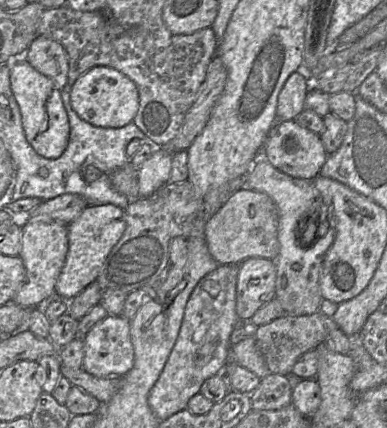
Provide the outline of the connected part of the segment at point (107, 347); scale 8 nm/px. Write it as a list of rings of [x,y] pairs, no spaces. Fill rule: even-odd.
[[[107,315],[85,336],[82,369],[96,377],[122,377],[134,365],[134,348],[130,334],[130,320],[122,315]]]

